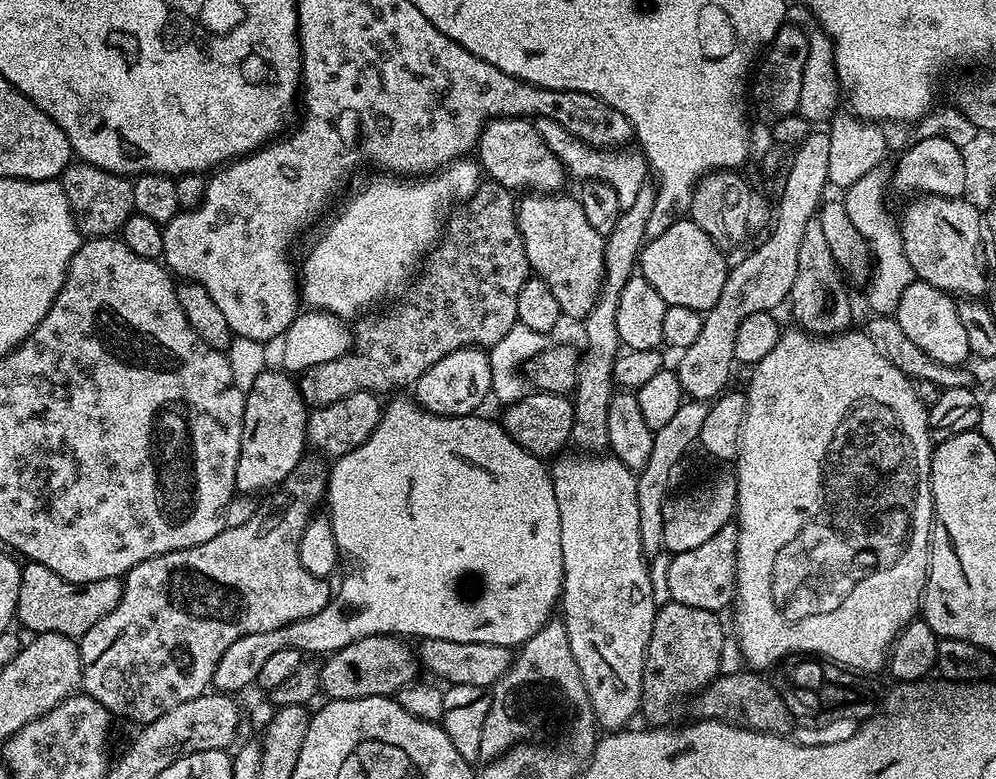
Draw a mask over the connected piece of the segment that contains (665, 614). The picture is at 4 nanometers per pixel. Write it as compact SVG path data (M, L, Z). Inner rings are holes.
M671 602L659 605L654 618L654 630L650 634L650 646L646 650L646 666L642 678L640 712L652 726L668 726L680 703L700 693L712 680L721 675L722 646L726 643L721 617L710 610L698 610L698 606L682 606Z

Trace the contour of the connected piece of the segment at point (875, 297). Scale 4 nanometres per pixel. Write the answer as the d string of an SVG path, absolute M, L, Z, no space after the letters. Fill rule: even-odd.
M881 164L873 168L860 180L845 189L842 203L851 225L862 234L869 248L872 267L870 279L867 283L866 298L869 306L880 316L895 313L898 300L916 279L912 265L906 259L904 244L901 242L899 229L891 222L884 198L888 184L892 182L891 167ZM845 196L845 197L844 197Z

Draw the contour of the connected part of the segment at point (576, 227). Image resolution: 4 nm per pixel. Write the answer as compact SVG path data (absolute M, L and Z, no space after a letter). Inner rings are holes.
M528 194L516 206L516 225L520 228L522 242L526 250L528 267L558 298L558 306L565 317L573 316L576 322L583 321L584 316L594 306L597 294L604 281L604 242L606 237L598 234L590 226L583 212L579 199L575 195L565 194Z

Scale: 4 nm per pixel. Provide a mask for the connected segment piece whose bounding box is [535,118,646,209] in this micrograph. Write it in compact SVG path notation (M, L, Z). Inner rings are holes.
M550 118L537 119L535 126L538 134L542 136L542 142L546 142L546 146L550 146L550 154L554 154L554 158L558 158L558 162L562 162L565 173L569 177L580 176L581 181L605 180L614 190L614 194L618 196L621 209L634 206L634 198L641 186L645 184L646 176L640 173L640 168L636 165L637 156L628 152L632 150L594 148L586 141L579 140L577 136L570 134L570 130L566 130L566 126L558 126L558 122L554 122Z

